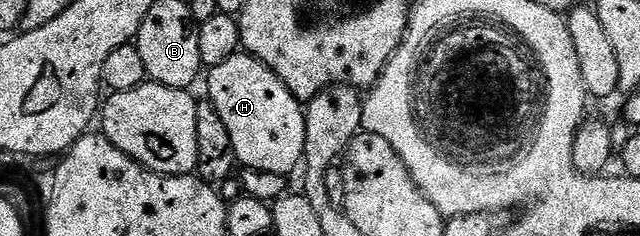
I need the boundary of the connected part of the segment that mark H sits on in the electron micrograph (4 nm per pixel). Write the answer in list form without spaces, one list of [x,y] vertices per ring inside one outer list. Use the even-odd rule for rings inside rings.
[[[245,53],[228,57],[224,65],[209,68],[206,79],[208,101],[220,113],[220,121],[228,129],[228,137],[232,137],[232,149],[236,153],[238,163],[243,168],[264,169],[264,173],[276,173],[289,176],[303,162],[304,137],[306,136],[306,112],[303,104],[259,59]]]

